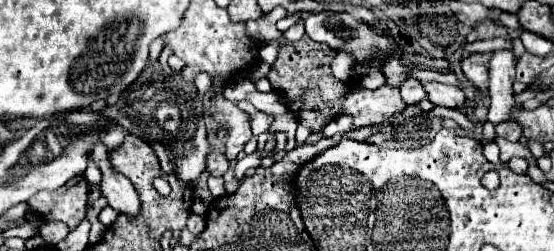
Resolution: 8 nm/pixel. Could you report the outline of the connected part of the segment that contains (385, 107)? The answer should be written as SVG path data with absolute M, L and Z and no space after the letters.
M303 35L303 39L299 39L295 43L283 43L281 45L277 61L271 65L271 71L269 71L267 79L269 79L271 87L273 87L273 91L283 93L283 99L285 99L287 107L295 113L295 117L297 117L299 123L307 125L313 133L317 133L321 127L325 127L337 115L351 115L353 117L353 130L365 126L379 125L379 123L387 123L391 117L403 113L405 103L399 97L399 87L385 85L385 87L381 87L377 91L371 91L371 89L361 87L359 83L353 83L349 87L349 83L339 81L337 77L333 77L333 73L331 73L331 61L333 61L335 55L337 55L335 49L331 49L331 47L323 45L323 43L317 43L317 41L309 39L307 35Z

